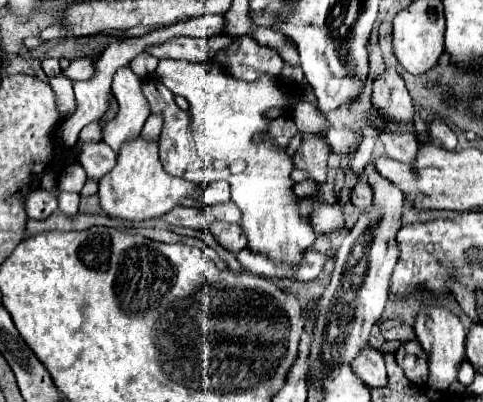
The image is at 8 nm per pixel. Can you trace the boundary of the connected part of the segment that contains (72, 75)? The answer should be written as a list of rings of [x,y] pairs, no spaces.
[[[74,60],[70,66],[68,66],[68,70],[64,72],[64,76],[66,78],[70,78],[72,82],[76,82],[76,80],[90,80],[92,76],[94,76],[94,64],[92,64],[92,60]]]

